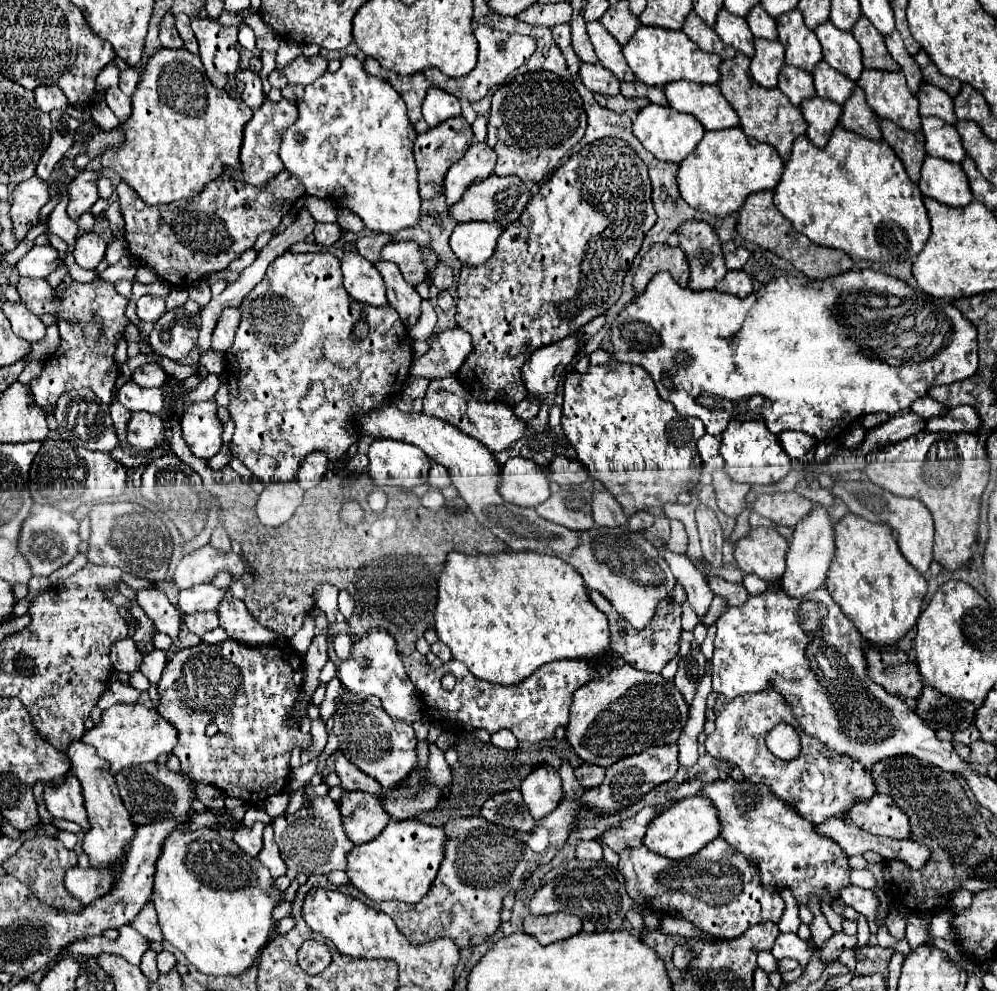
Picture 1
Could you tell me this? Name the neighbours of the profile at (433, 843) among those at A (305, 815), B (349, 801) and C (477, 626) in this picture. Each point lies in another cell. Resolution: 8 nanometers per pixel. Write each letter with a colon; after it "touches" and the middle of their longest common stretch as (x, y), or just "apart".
A: touches (347, 857)
B: touches (375, 837)
C: apart

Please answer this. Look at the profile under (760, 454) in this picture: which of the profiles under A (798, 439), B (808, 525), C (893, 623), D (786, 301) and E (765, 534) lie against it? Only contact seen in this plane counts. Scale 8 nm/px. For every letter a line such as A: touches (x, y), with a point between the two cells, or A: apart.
A: touches (782, 448)
B: apart
C: apart
D: touches (750, 419)
E: apart

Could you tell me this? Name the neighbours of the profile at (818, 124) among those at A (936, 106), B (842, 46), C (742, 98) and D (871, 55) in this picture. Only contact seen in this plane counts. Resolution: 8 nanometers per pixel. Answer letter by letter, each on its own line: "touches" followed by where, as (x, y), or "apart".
A: apart
B: apart
C: touches (804, 119)
D: apart

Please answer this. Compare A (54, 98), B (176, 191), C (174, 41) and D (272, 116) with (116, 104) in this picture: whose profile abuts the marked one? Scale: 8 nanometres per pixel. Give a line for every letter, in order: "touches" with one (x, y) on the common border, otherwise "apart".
A: apart
B: touches (130, 112)
C: apart
D: apart

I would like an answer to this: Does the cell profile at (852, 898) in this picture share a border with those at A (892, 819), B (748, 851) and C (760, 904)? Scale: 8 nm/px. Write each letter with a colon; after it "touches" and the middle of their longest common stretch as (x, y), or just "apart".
A: apart
B: touches (842, 888)
C: apart

